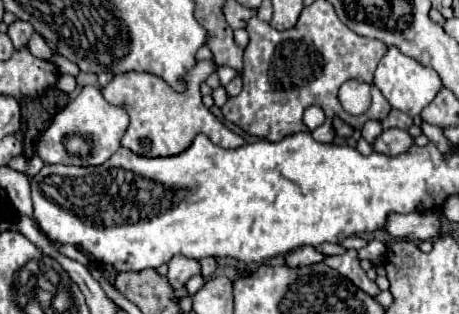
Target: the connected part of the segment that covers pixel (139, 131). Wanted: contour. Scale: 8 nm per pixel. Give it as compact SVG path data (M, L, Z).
M200 61L190 73L188 73L188 91L186 93L176 93L164 79L152 75L152 73L122 73L114 75L112 81L102 89L102 95L108 103L118 105L126 109L130 115L130 125L126 133L122 135L122 147L128 147L130 151L136 151L138 155L178 155L192 143L196 133L204 133L214 145L224 147L224 149L234 149L244 145L244 139L224 127L208 107L204 107L202 97L200 97L200 85L206 81L206 77L216 71L212 61Z

